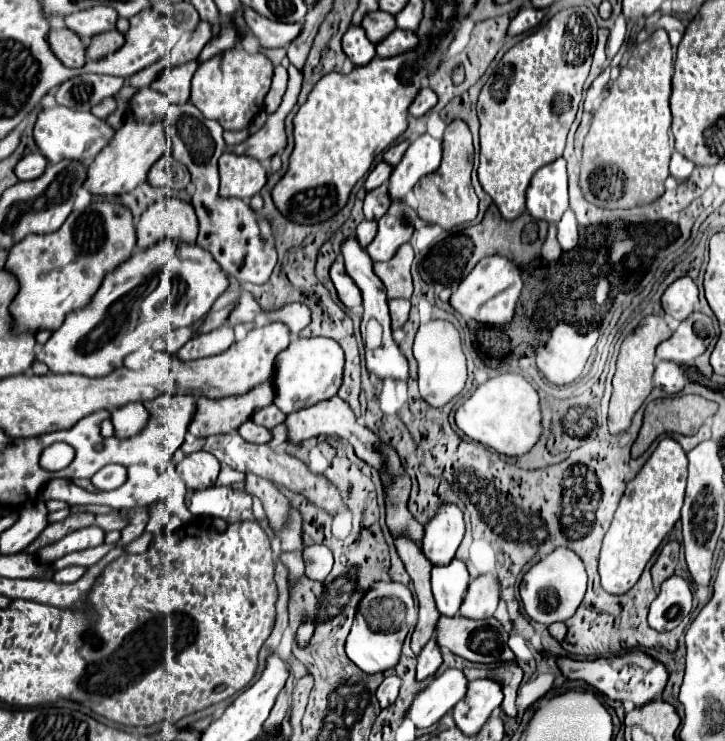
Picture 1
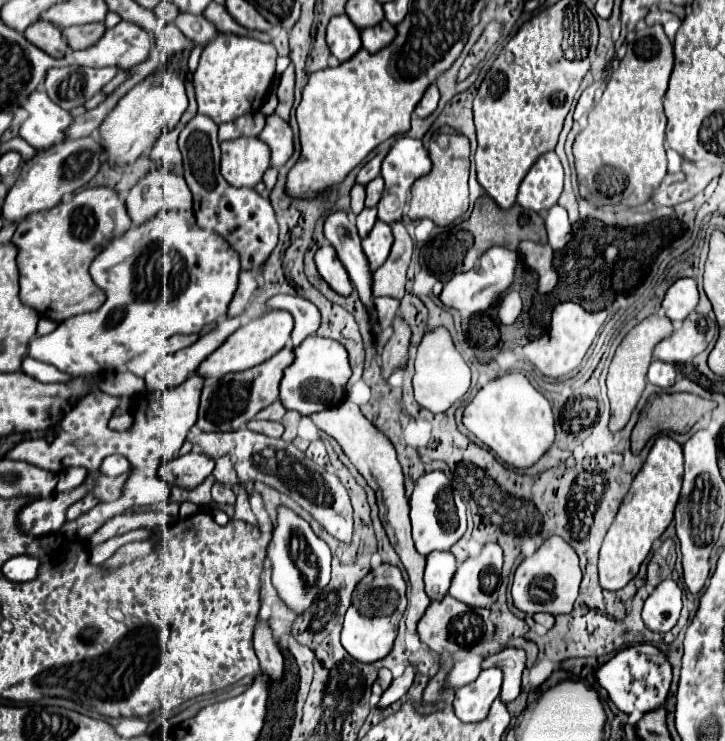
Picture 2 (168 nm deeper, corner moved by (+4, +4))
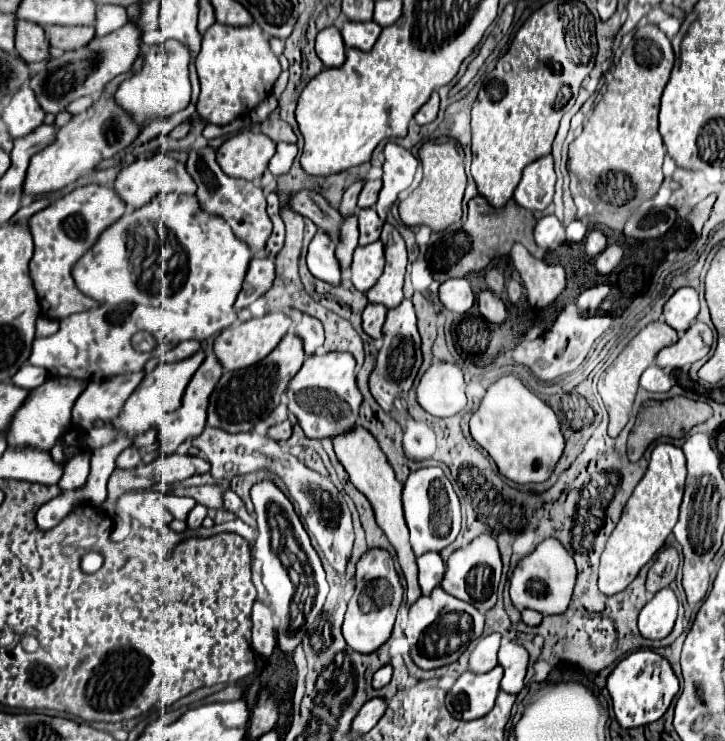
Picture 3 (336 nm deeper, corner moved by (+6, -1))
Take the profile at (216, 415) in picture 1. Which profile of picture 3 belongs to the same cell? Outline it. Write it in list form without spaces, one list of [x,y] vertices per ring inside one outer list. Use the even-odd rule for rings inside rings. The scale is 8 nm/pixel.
[[[288,332],[280,344],[258,364],[252,364],[242,370],[224,372],[220,382],[216,384],[210,406],[208,406],[208,426],[226,430],[226,432],[248,432],[256,426],[256,422],[270,416],[270,412],[282,402],[282,394],[288,388],[288,382],[302,368],[306,354],[302,350],[302,338],[294,332]]]

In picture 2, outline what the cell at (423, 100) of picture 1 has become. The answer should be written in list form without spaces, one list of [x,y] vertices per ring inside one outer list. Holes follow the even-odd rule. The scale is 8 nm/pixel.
[[[432,83],[432,87],[428,87],[428,91],[424,93],[424,97],[422,97],[420,103],[416,105],[414,113],[416,113],[418,117],[428,117],[428,115],[436,109],[438,99],[440,99],[440,95],[438,95],[438,87],[436,87],[436,83]]]

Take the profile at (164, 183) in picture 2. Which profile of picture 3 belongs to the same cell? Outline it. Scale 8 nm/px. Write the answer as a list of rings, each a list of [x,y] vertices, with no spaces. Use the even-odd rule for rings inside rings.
[[[158,152],[158,154],[150,156],[150,158],[142,158],[142,160],[136,160],[136,162],[124,166],[118,172],[116,180],[114,180],[114,190],[118,192],[118,196],[126,202],[126,206],[130,210],[136,210],[136,208],[148,204],[158,192],[194,194],[194,180],[186,172],[186,166],[184,164],[180,164],[172,156],[168,156],[166,152]]]

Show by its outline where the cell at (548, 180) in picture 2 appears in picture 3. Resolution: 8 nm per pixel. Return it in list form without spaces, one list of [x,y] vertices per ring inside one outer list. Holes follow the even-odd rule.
[[[542,156],[528,164],[522,172],[522,180],[514,190],[514,200],[532,212],[544,210],[554,196],[554,160],[552,156]]]

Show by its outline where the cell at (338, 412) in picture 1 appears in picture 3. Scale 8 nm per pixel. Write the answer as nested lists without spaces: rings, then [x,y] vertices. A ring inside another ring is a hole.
[[[358,426],[352,432],[346,432],[344,436],[336,436],[332,442],[334,442],[334,452],[336,452],[340,464],[350,474],[352,484],[370,500],[370,504],[374,508],[374,514],[376,514],[378,526],[384,530],[384,534],[388,536],[390,544],[396,550],[400,568],[402,568],[404,578],[406,578],[406,602],[410,606],[422,596],[422,592],[420,592],[420,586],[418,586],[416,556],[414,556],[414,552],[410,548],[410,542],[408,542],[408,528],[406,528],[404,512],[402,512],[402,484],[396,480],[394,470],[390,468],[390,464],[388,464],[384,452],[380,450],[376,438],[366,428]]]

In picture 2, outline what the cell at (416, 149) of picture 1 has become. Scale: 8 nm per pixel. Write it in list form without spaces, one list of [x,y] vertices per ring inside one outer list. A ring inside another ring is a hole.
[[[400,137],[396,141],[396,145],[390,149],[390,153],[386,155],[386,159],[382,161],[382,177],[384,177],[384,195],[378,203],[378,219],[386,221],[386,223],[396,223],[400,221],[402,217],[402,211],[406,207],[406,201],[408,201],[408,193],[410,193],[410,187],[412,183],[426,175],[432,167],[432,161],[430,161],[430,155],[428,155],[428,149],[424,147],[424,143],[420,139],[412,139],[412,137]]]

